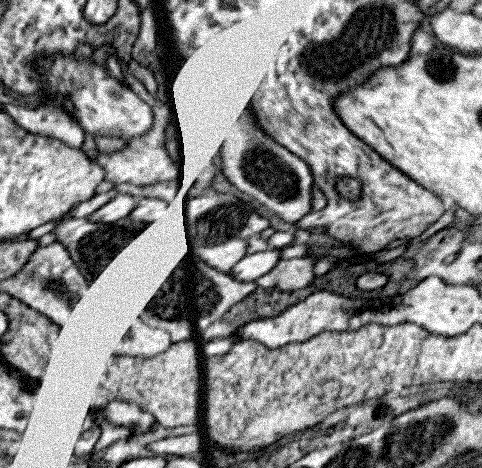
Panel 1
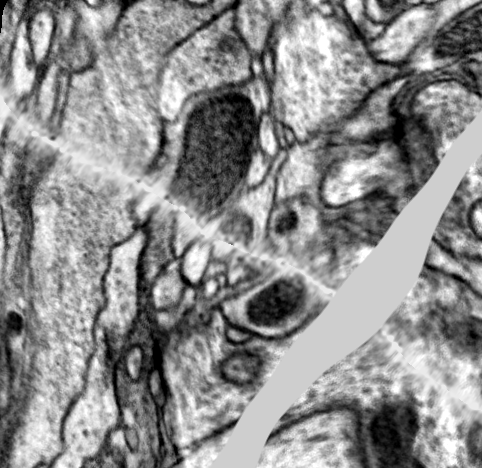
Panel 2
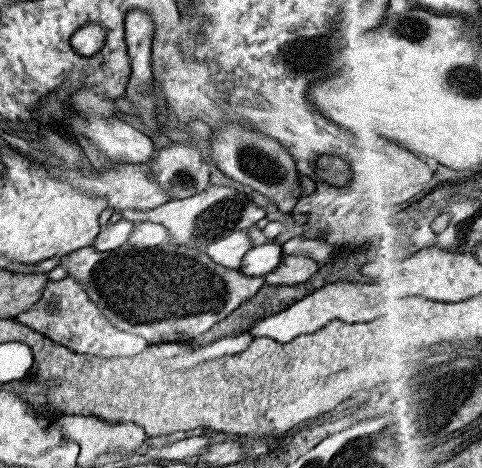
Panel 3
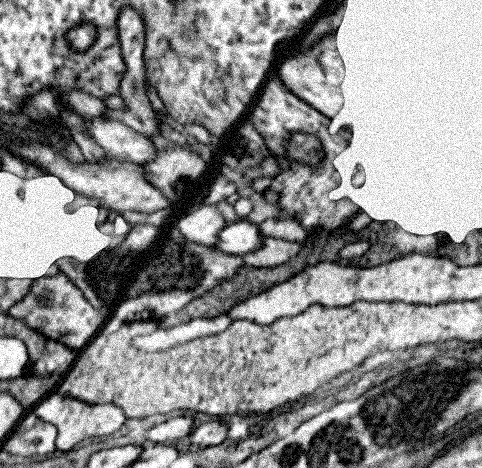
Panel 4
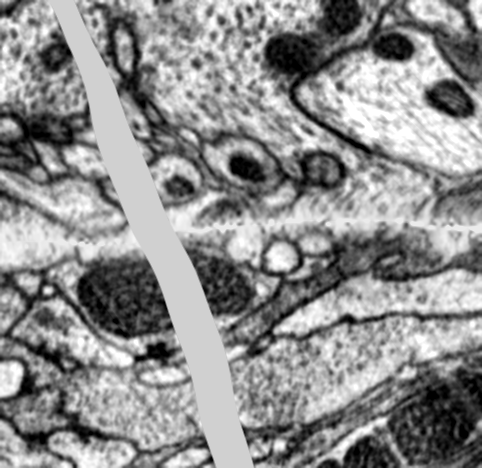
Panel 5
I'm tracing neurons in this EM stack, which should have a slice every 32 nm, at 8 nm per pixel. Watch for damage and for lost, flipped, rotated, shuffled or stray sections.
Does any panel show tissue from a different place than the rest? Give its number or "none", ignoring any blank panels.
none

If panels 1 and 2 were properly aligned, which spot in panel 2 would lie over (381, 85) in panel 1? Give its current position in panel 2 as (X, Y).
(348, 464)

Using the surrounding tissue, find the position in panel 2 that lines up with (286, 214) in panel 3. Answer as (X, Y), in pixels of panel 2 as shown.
(218, 302)

